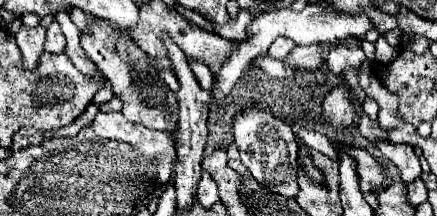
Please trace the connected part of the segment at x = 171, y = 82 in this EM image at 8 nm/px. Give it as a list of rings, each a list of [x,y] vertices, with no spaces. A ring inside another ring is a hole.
[[[158,68],[157,73],[161,80],[173,91],[179,90],[179,83],[173,71],[164,68]]]

